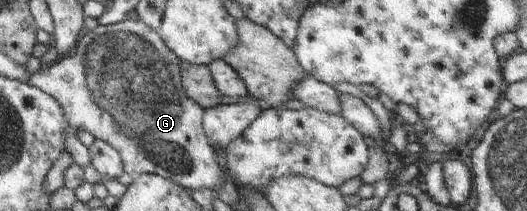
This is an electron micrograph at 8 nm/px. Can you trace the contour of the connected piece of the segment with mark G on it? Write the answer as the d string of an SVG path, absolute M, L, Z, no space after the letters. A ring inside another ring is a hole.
M125 18L121 22L98 25L90 30L76 42L70 54L43 66L35 74L29 73L29 85L59 102L73 131L85 130L113 147L121 158L123 172L135 177L141 174L159 175L188 190L218 188L216 192L219 194L224 187L221 186L221 168L217 164L214 147L201 126L204 108L187 96L178 61L158 31L139 19L132 21Z

